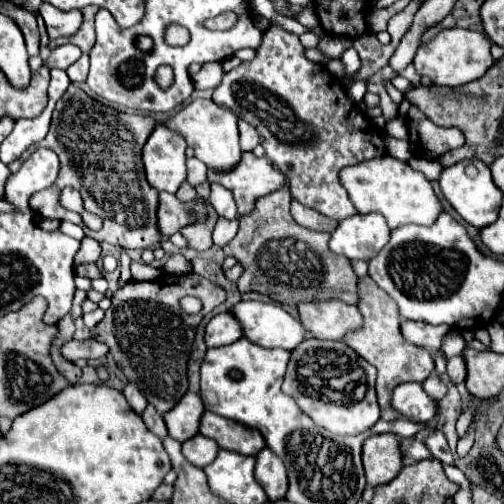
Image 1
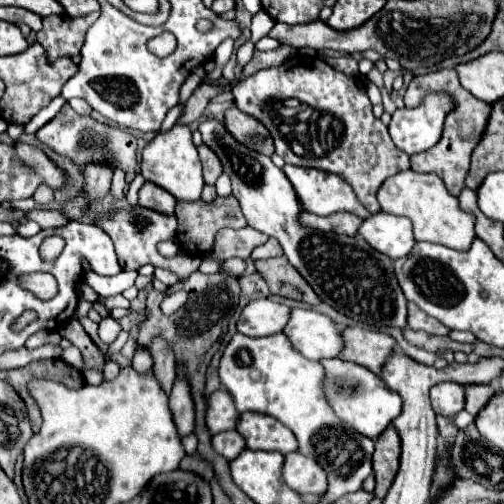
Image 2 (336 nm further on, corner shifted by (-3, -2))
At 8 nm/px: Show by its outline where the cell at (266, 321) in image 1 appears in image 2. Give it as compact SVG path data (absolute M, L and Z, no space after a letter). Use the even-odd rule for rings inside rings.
M322 301L316 308L291 308L290 319L284 333L288 335L292 345L304 357L308 357L312 361L320 361L320 359L332 359L332 357L340 355L340 351L344 349L344 339L342 339L341 332L346 327L355 324L356 322L353 319L336 311L332 305Z

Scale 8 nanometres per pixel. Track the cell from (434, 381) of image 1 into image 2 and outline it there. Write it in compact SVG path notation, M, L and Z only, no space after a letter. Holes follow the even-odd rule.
M492 385L466 387L466 411L472 415L478 415L494 395L496 391Z

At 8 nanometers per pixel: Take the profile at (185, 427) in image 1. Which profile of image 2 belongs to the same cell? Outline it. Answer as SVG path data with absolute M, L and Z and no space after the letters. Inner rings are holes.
M218 389L210 395L208 399L208 415L206 415L206 425L210 433L220 433L228 429L236 429L240 413L236 411L234 399L226 389Z

